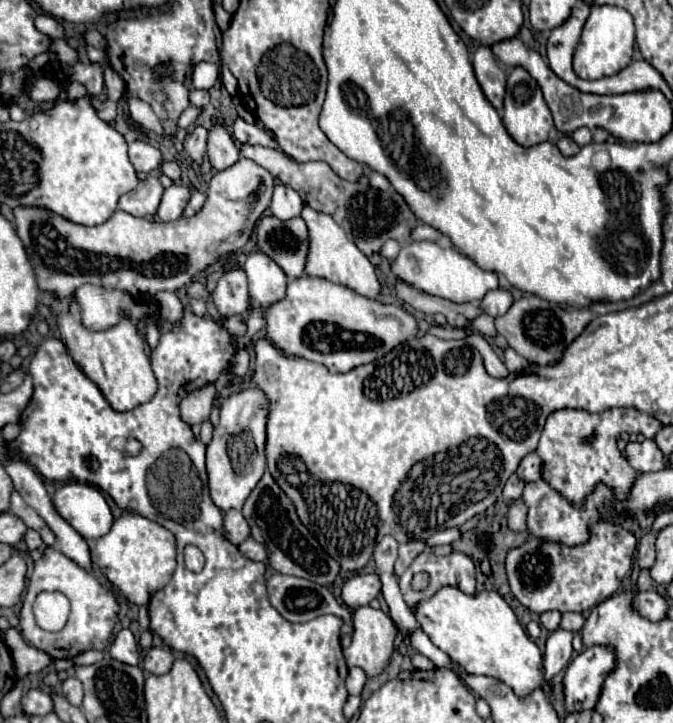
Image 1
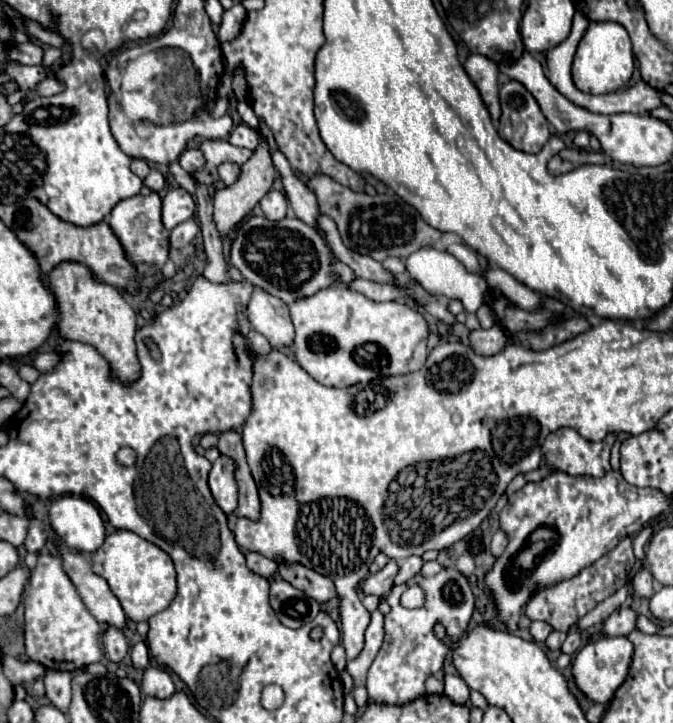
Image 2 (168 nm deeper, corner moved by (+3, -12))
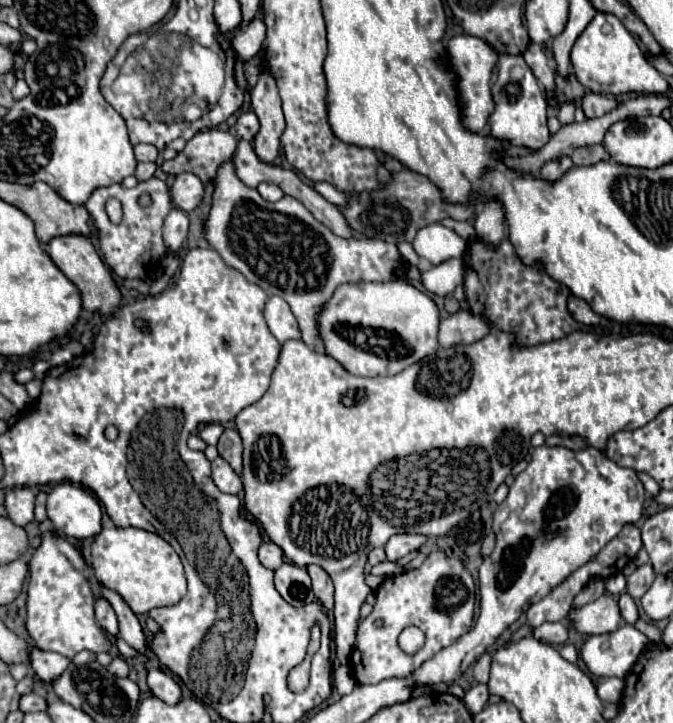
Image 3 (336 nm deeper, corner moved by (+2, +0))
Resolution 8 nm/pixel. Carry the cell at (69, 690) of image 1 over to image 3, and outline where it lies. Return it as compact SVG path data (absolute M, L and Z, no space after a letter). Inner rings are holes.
M34 648L30 654L30 664L32 664L34 672L38 674L38 678L42 682L50 684L62 676L62 672L70 666L70 660L56 652L44 652L44 650Z

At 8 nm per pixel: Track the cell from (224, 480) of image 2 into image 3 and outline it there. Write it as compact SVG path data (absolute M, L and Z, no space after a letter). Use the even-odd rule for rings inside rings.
M224 458L212 460L212 480L214 484L226 492L226 494L238 494L242 490L242 480L240 476L230 468L230 464Z

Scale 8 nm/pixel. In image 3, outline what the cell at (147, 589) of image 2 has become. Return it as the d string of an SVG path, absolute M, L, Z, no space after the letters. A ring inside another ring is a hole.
M104 528L92 542L92 568L104 586L116 590L134 614L176 604L186 594L186 576L180 556L158 534L140 528Z

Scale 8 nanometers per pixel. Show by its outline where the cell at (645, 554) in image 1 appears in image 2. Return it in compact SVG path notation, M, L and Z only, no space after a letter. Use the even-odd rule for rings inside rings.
M647 568L639 570L633 578L633 590L641 598L651 598L653 596L653 576Z

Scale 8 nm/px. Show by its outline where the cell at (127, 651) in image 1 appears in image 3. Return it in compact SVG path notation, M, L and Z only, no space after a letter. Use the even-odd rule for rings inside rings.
M98 598L98 600L96 600L96 622L98 622L110 636L118 636L118 620L116 620L116 614L114 614L112 606L110 606L104 598Z

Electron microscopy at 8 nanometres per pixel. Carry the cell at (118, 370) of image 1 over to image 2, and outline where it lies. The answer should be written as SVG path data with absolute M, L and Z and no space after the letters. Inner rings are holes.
M61 262L49 272L49 288L57 296L59 308L59 332L67 340L77 340L93 344L109 364L113 364L113 374L121 380L137 380L141 366L135 354L135 312L119 294L117 288L97 282L93 272L79 262Z

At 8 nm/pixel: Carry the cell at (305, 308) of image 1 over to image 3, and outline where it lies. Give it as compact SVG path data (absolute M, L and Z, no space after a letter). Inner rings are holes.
M406 280L340 284L334 290L332 298L322 306L316 322L320 336L320 354L334 358L342 368L356 376L392 376L438 350L438 308L426 294L416 290Z

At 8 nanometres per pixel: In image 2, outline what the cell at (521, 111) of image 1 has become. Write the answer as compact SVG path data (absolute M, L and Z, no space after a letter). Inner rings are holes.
M509 80L507 84L501 86L501 124L499 124L499 134L513 144L513 148L529 152L529 154L537 154L545 142L549 140L551 132L549 132L549 122L547 118L541 114L541 108L537 104L537 100L531 96L531 92L517 80Z

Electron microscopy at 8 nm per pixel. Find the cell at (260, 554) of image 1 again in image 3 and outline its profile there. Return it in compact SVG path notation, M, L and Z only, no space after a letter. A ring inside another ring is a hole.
M262 542L260 550L258 550L258 558L260 558L260 562L262 562L266 568L276 570L276 568L282 564L284 554L282 554L282 550L280 550L274 542Z

